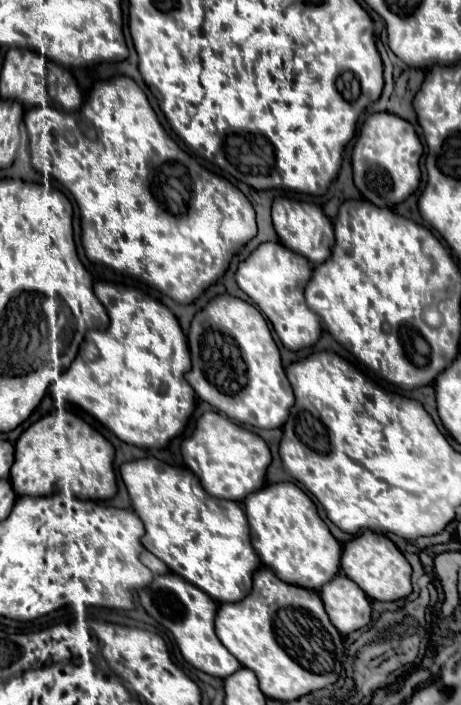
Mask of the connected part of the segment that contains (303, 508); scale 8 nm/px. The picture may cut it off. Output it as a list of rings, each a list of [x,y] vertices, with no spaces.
[[[270,483],[244,499],[250,539],[258,557],[282,581],[318,591],[340,571],[342,547],[320,519],[314,501],[294,483]]]

